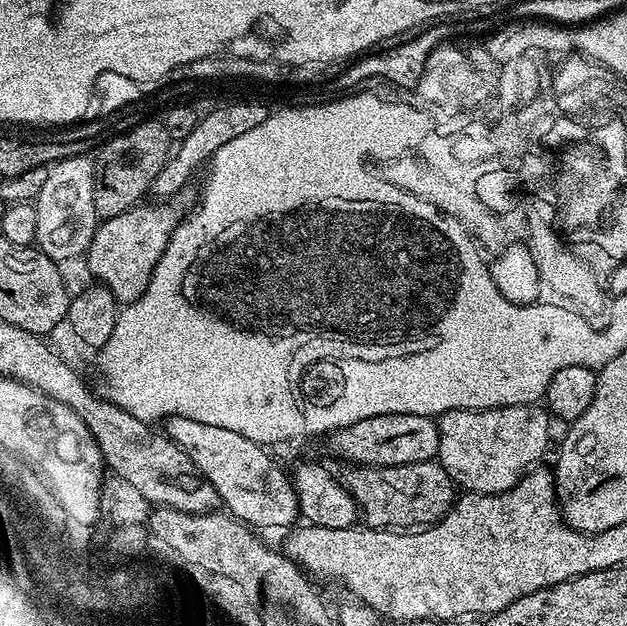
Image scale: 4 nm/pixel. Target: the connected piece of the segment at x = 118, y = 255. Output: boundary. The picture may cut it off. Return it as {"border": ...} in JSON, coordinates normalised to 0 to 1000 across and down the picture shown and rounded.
{"border":[[[219,327],[193,343],[164,351],[155,361],[137,403],[140,433],[158,457],[169,460],[187,486],[217,484],[271,385],[287,351],[287,340],[271,331],[230,331]]]}

